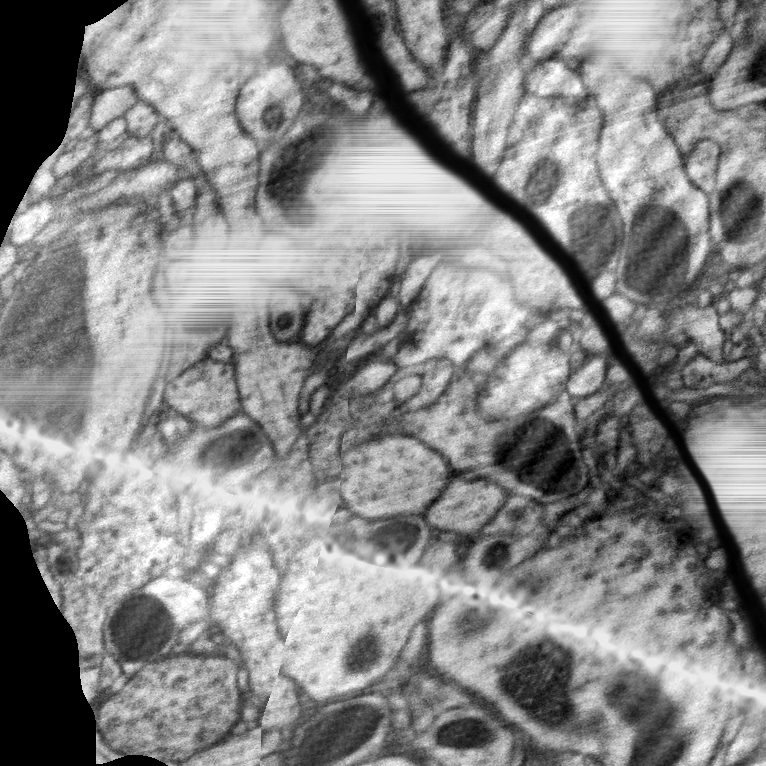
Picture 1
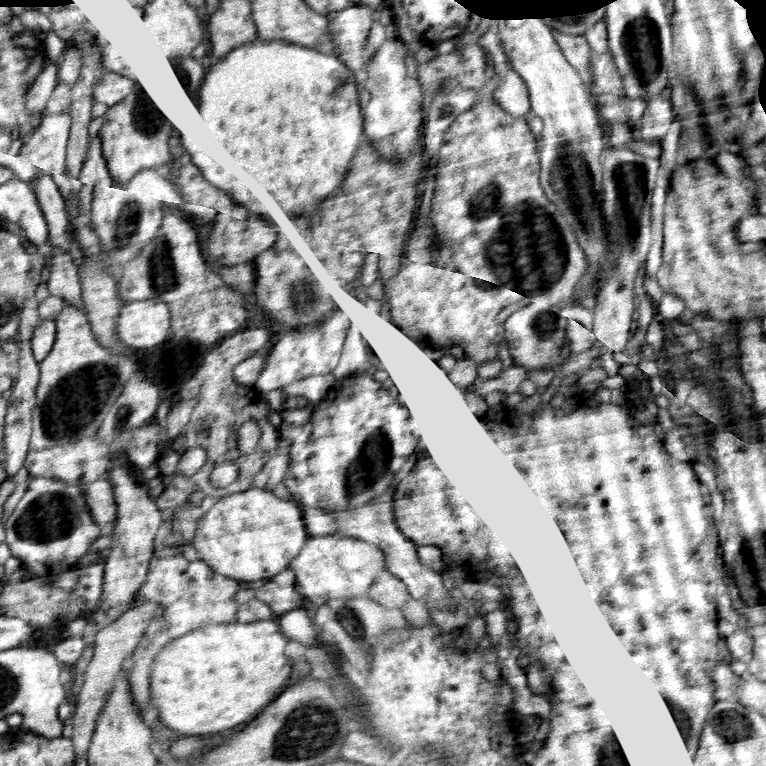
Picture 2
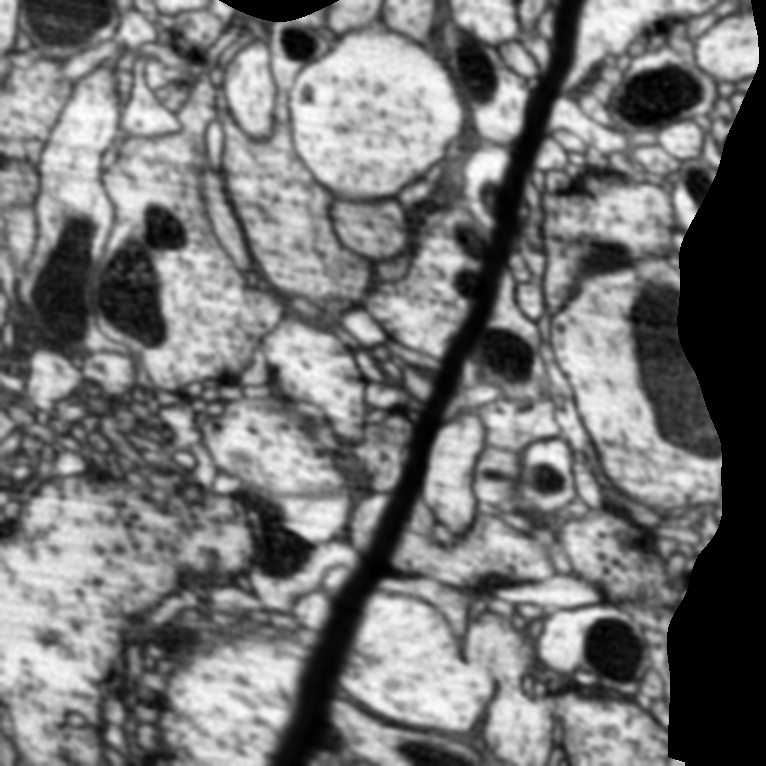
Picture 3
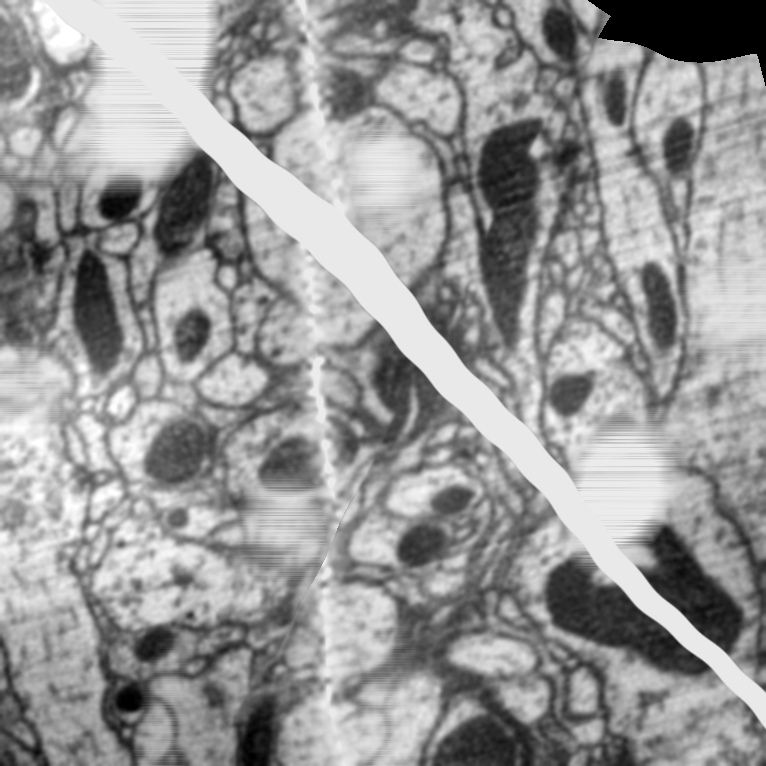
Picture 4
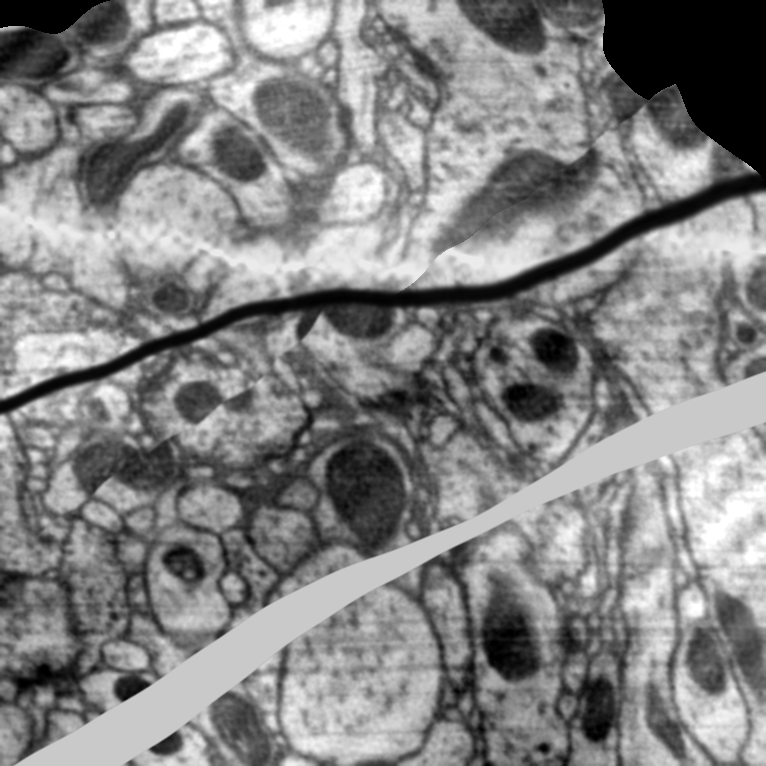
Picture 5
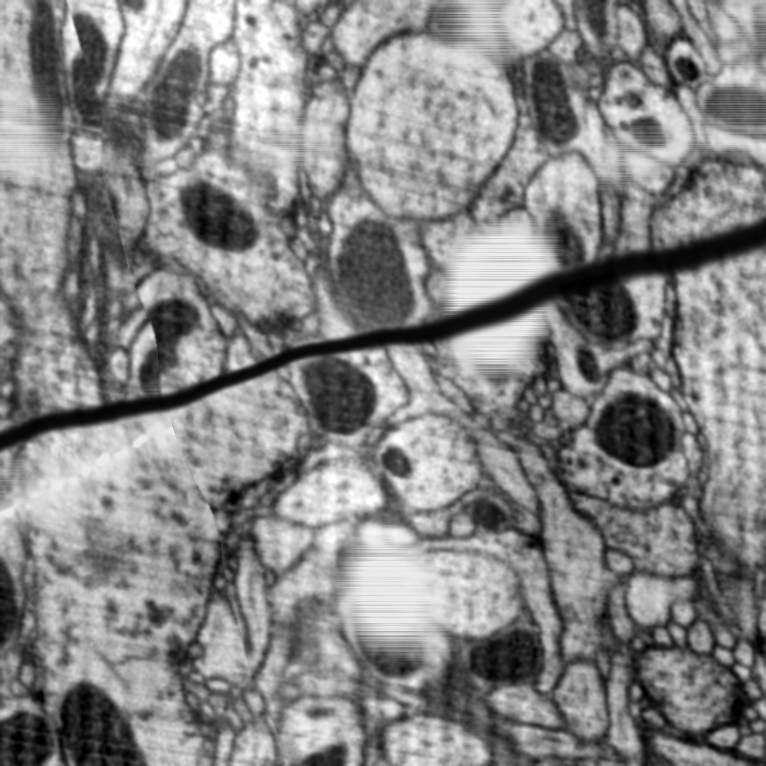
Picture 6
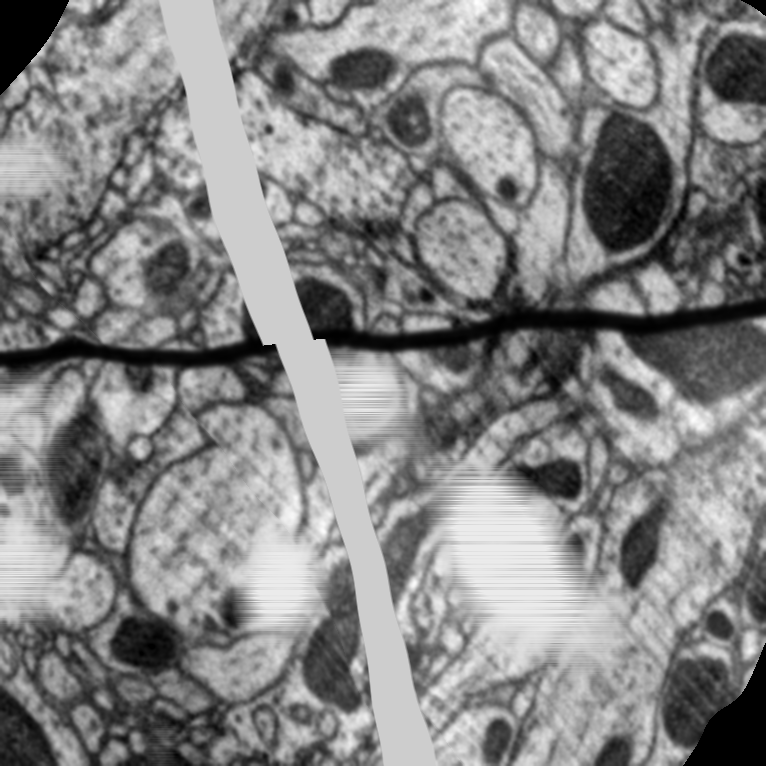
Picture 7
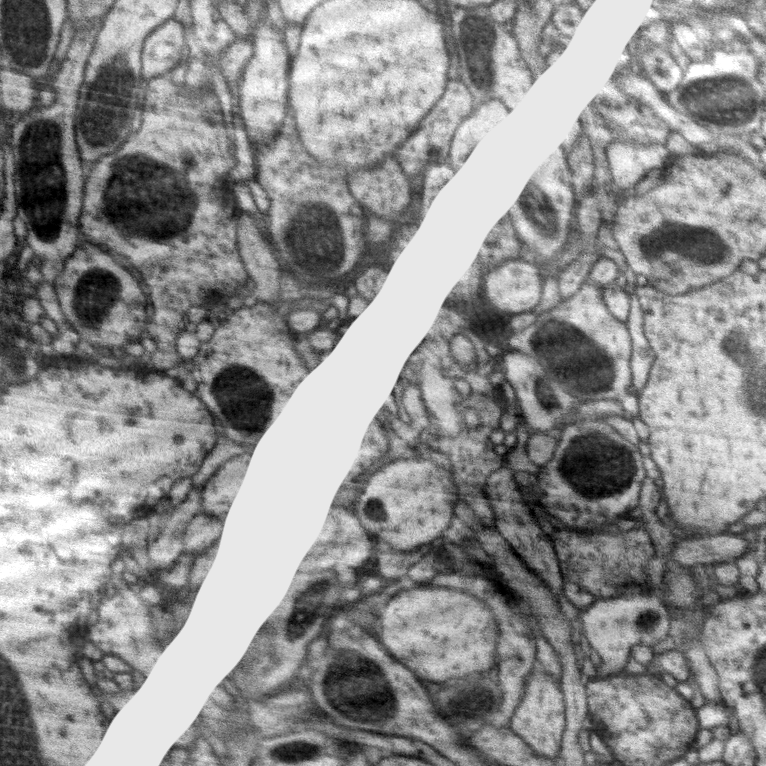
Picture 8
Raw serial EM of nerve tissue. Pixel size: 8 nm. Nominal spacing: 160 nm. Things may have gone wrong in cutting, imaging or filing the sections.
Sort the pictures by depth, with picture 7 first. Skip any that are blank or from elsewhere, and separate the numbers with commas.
7, 4, 5, 6, 8, 2, 3, 1

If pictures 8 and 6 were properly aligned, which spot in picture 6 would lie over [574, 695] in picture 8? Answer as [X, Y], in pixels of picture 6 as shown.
[616, 658]

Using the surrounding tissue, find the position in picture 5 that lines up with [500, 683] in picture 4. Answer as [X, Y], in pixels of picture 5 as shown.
[354, 202]

